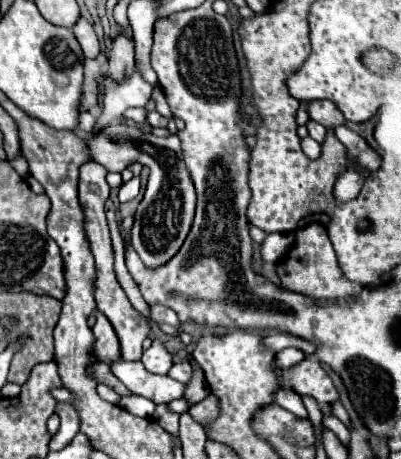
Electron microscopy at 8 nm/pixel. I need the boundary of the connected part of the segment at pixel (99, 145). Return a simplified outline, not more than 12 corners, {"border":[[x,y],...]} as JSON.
{"border":[[110,124],[84,140],[90,160],[150,168],[158,196],[138,208],[134,250],[170,262],[190,232],[196,190],[178,136]]}

